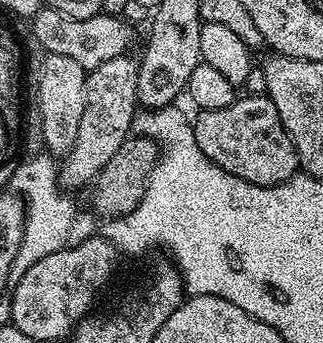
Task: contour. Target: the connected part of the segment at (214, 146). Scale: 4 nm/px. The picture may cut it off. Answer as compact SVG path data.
M243 94L236 98L228 108L212 112L200 111L199 117L194 117L193 127L197 146L201 146L201 154L205 154L205 158L209 158L229 174L233 174L245 182L253 182L262 188L280 184L289 179L290 176L296 175L300 171L300 165L294 144L290 140L285 126L282 125L281 118L276 114L267 116L268 108L269 100L266 95Z

